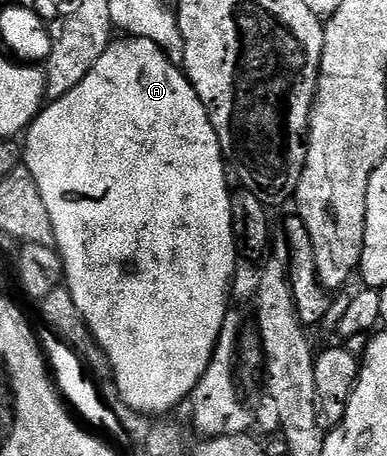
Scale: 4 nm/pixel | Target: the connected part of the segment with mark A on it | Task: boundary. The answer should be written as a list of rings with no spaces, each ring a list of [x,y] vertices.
[[[136,36],[120,39],[115,39],[104,50],[104,54],[100,54],[100,62],[88,70],[84,82],[80,82],[76,90],[68,90],[64,98],[49,101],[35,116],[24,133],[24,167],[32,174],[32,178],[36,178],[40,198],[44,198],[44,206],[48,206],[54,244],[62,240],[62,252],[66,252],[66,265],[62,268],[64,285],[71,292],[94,340],[106,355],[116,393],[132,411],[142,416],[162,418],[172,413],[170,411],[181,400],[182,403],[189,401],[200,378],[208,370],[222,333],[224,318],[231,307],[230,283],[234,280],[234,267],[240,263],[240,257],[238,247],[234,244],[234,219],[230,205],[232,188],[226,185],[228,164],[216,138],[216,130],[212,130],[204,102],[200,102],[185,71],[173,65],[165,51],[155,42],[149,41],[147,37]]]

